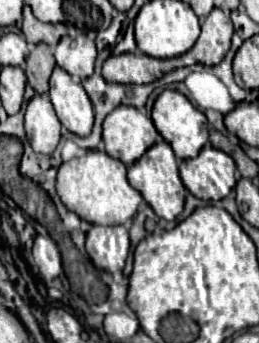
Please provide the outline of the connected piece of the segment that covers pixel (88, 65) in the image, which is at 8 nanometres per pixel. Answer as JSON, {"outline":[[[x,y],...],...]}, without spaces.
{"outline":[[[68,28],[69,36],[64,36],[58,46],[56,46],[56,64],[60,68],[64,68],[70,76],[78,76],[80,80],[92,76],[94,72],[94,60],[96,60],[96,44],[94,44],[94,34],[89,32],[89,34],[84,34],[88,32],[82,32],[82,34],[72,34],[70,28]]]}

